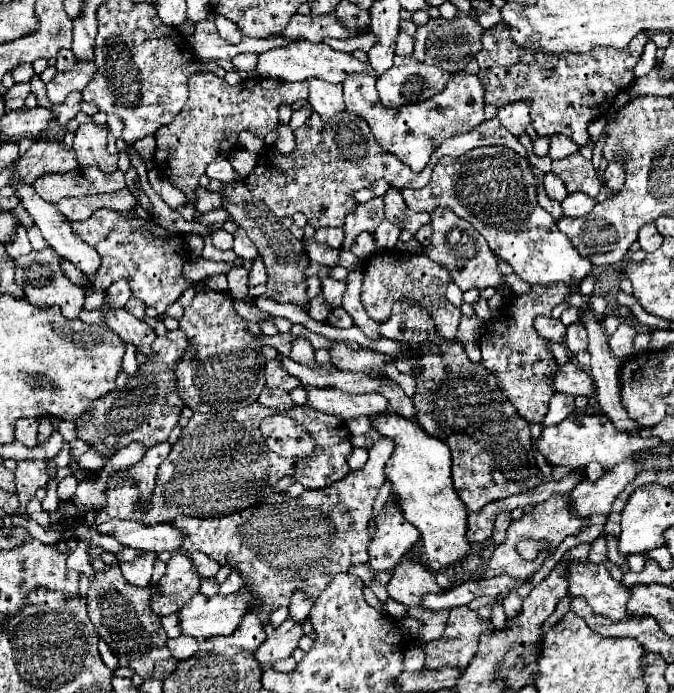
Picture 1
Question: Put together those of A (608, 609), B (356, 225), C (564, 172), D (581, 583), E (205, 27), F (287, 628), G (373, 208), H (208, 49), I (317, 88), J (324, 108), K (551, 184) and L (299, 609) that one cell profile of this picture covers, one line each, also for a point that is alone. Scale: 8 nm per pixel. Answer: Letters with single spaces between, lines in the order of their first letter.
A D
B G
C
E H
F
I J
K
L

